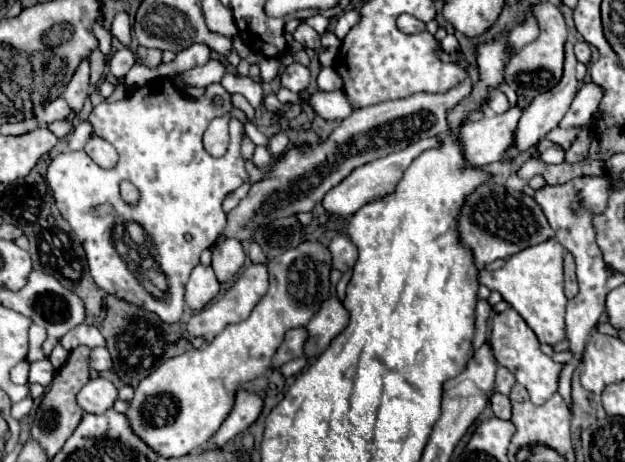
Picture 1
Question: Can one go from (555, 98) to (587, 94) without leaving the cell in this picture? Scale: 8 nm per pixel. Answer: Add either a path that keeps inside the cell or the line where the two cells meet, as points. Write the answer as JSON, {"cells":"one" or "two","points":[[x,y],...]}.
{"cells":"two","points":[[559,126],[562,117],[568,112],[582,83]]}

